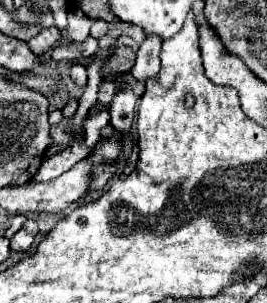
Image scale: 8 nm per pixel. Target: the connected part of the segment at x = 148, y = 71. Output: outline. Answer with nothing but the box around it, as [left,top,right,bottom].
[131,39,161,83]

